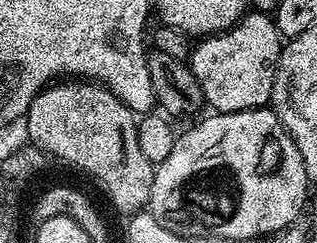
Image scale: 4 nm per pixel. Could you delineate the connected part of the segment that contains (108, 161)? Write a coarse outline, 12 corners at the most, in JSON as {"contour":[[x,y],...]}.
{"contour":[[88,79],[35,95],[28,140],[90,173],[124,215],[155,167],[133,110]]}

